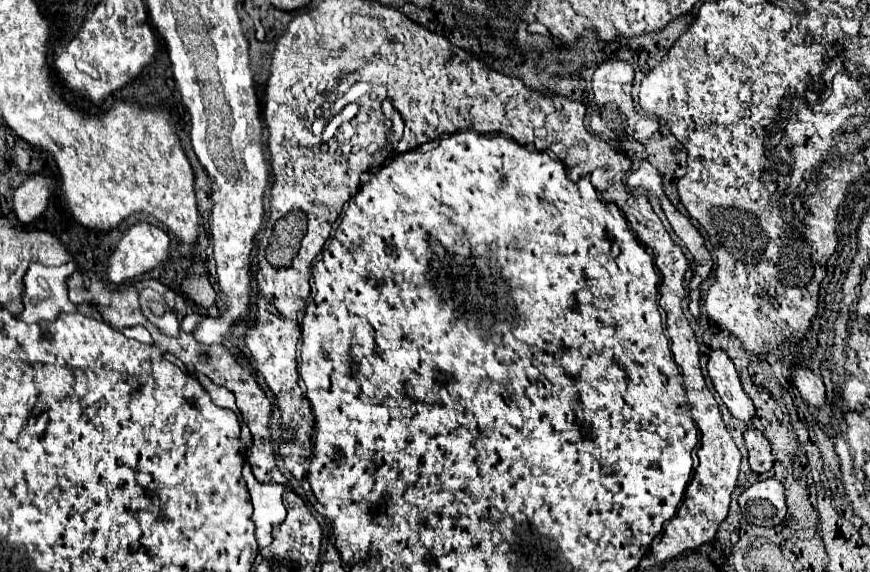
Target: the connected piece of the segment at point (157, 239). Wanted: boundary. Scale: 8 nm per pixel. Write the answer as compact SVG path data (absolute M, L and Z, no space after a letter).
M137 222L127 228L115 252L109 256L107 280L119 284L149 272L169 260L169 236L147 222Z

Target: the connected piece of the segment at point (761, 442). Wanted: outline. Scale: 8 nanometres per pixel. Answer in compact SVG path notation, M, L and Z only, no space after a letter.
M747 428L747 432L745 432L745 446L749 450L749 464L751 464L753 472L763 474L763 472L773 468L771 446L769 446L769 440L763 436L761 430Z

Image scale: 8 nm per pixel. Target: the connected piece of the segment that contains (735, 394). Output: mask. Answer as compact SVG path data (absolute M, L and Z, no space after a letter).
M713 350L709 354L707 370L709 370L709 378L715 386L715 390L719 392L723 404L729 408L731 416L735 416L743 422L749 422L755 408L753 408L753 402L749 400L749 396L745 394L729 356L723 350Z

